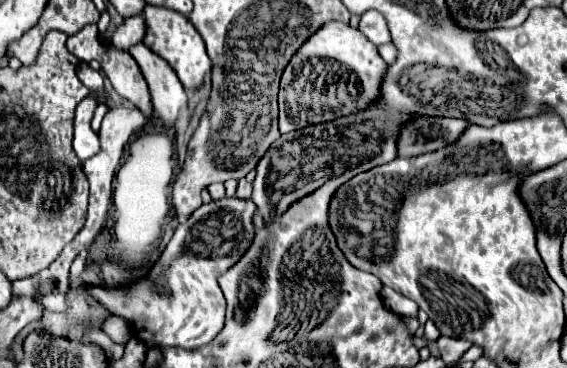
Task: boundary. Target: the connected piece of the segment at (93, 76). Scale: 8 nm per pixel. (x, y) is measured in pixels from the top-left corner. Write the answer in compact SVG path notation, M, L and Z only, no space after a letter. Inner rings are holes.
M80 64L78 66L78 80L80 80L84 86L88 86L90 90L94 90L94 92L102 90L102 86L104 86L102 74L100 74L98 70L92 70L88 64Z

